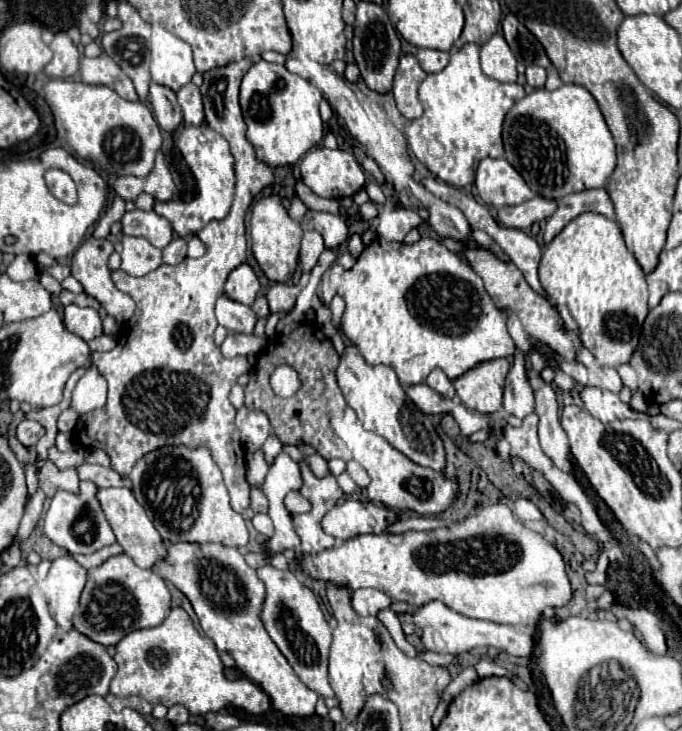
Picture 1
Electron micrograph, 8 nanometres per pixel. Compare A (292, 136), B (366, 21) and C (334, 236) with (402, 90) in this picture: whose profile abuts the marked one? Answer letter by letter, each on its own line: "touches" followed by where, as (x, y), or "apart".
A: apart
B: touches (396, 71)
C: apart

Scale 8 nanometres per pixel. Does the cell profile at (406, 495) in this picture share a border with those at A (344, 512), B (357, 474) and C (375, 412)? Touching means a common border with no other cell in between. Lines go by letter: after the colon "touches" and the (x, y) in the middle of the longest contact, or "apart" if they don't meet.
A: touches (379, 504)
B: touches (363, 467)
C: touches (399, 450)

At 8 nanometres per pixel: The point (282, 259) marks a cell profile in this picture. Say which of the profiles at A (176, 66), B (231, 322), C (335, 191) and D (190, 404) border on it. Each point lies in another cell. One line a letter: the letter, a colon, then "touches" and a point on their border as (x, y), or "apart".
A: apart
B: apart
C: apart
D: touches (248, 215)

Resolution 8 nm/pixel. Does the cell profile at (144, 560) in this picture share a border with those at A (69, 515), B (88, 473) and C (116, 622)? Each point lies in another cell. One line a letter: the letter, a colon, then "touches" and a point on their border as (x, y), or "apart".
A: touches (105, 515)
B: touches (116, 486)
C: touches (135, 562)

